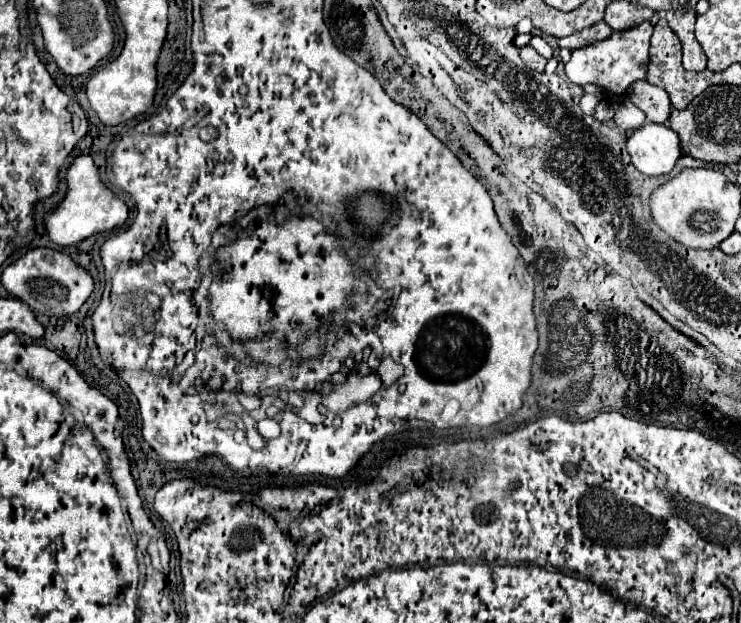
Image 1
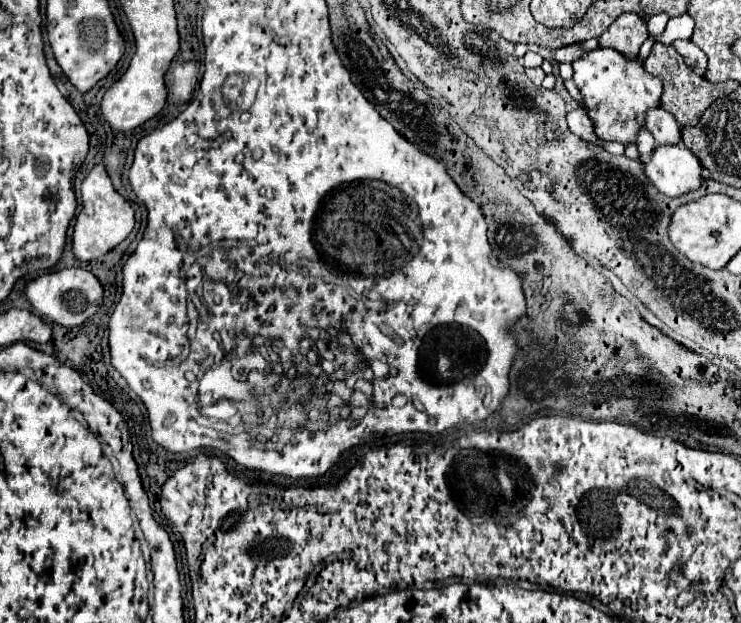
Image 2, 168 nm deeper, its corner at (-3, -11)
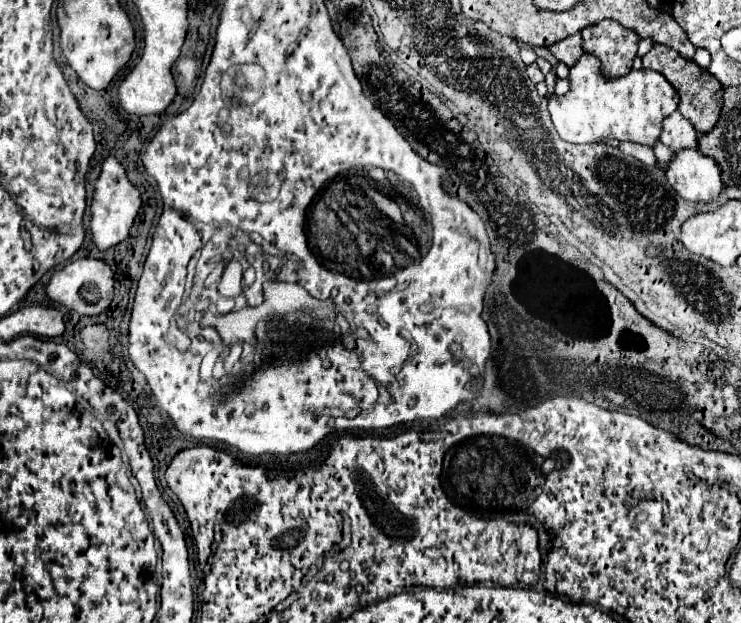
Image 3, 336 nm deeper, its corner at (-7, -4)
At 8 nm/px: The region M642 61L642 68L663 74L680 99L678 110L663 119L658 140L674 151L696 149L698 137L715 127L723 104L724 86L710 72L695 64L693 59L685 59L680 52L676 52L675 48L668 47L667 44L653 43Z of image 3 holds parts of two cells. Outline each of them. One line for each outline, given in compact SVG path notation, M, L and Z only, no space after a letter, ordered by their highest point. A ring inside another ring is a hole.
M653 43L651 50L643 56L642 61L642 68L663 74L667 81L672 84L680 99L679 113L691 122L699 136L715 127L724 96L724 86L719 83L719 80L714 78L710 72L695 64L693 59L685 59L680 52L676 52L675 48L668 47L667 44Z
M675 110L666 119L663 119L662 131L658 140L671 150L679 151L687 148L696 149L698 137L691 122L678 110Z

